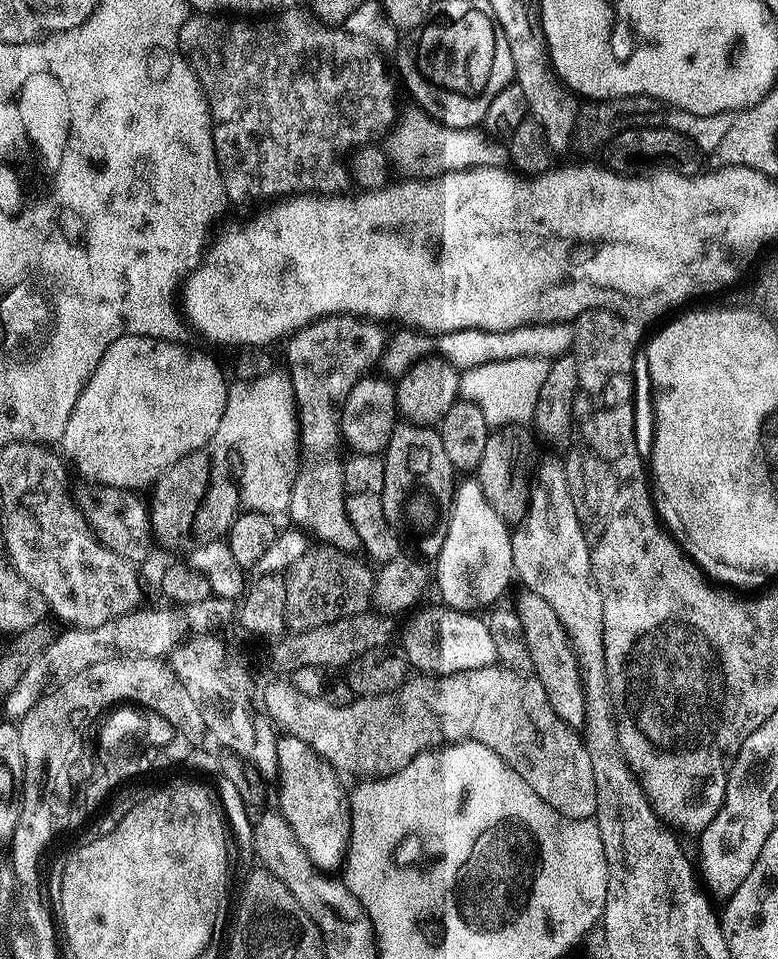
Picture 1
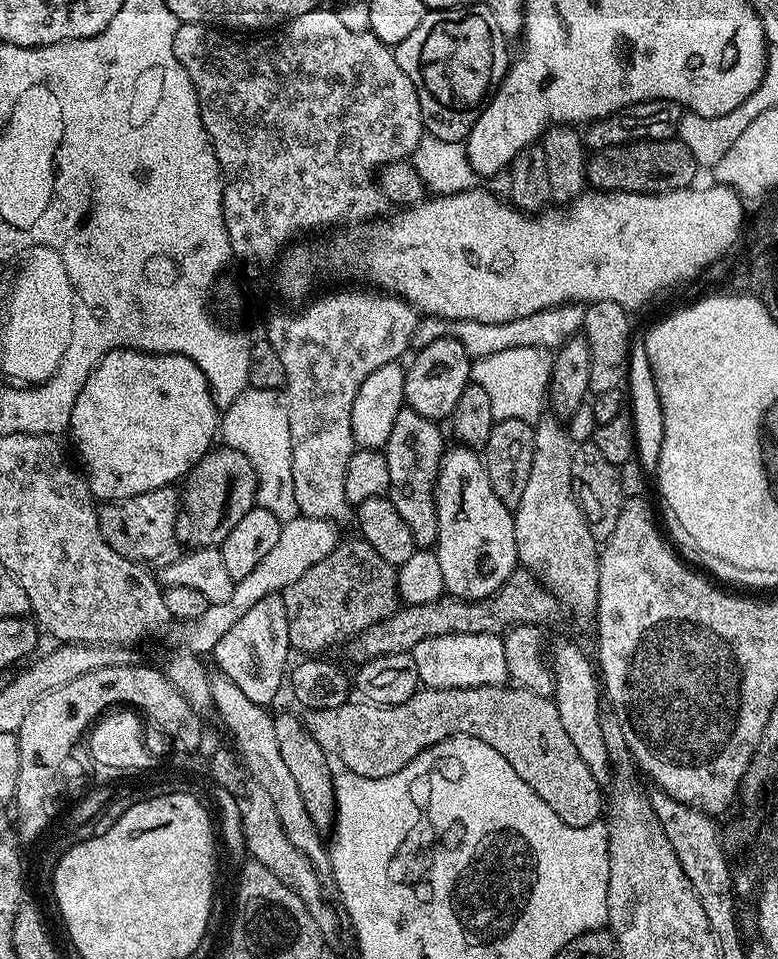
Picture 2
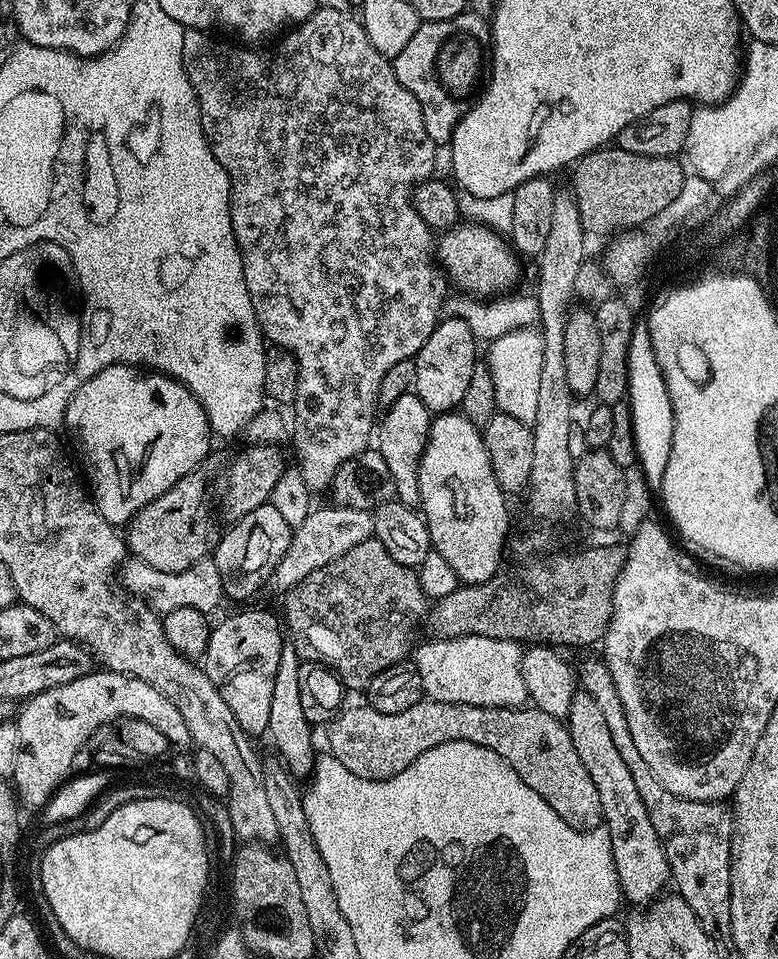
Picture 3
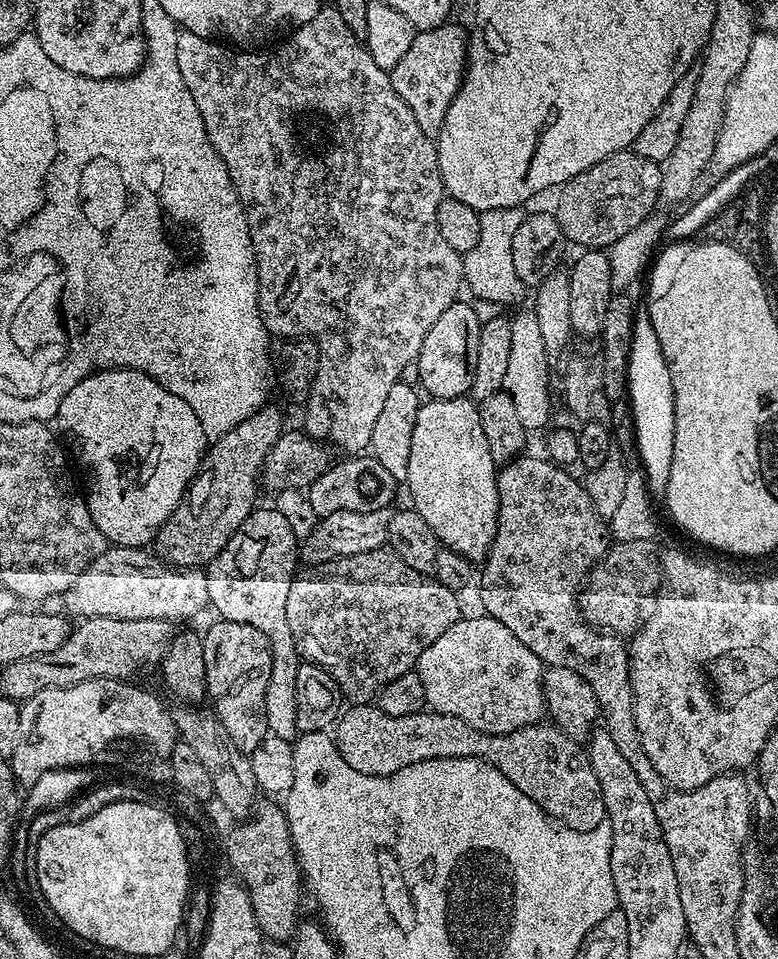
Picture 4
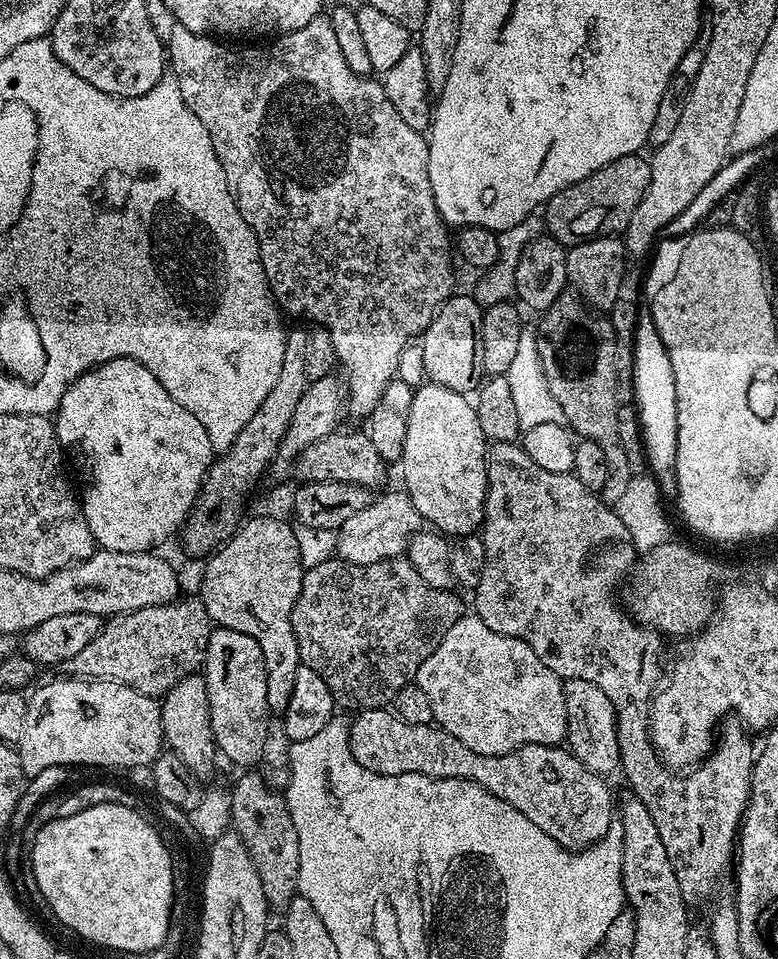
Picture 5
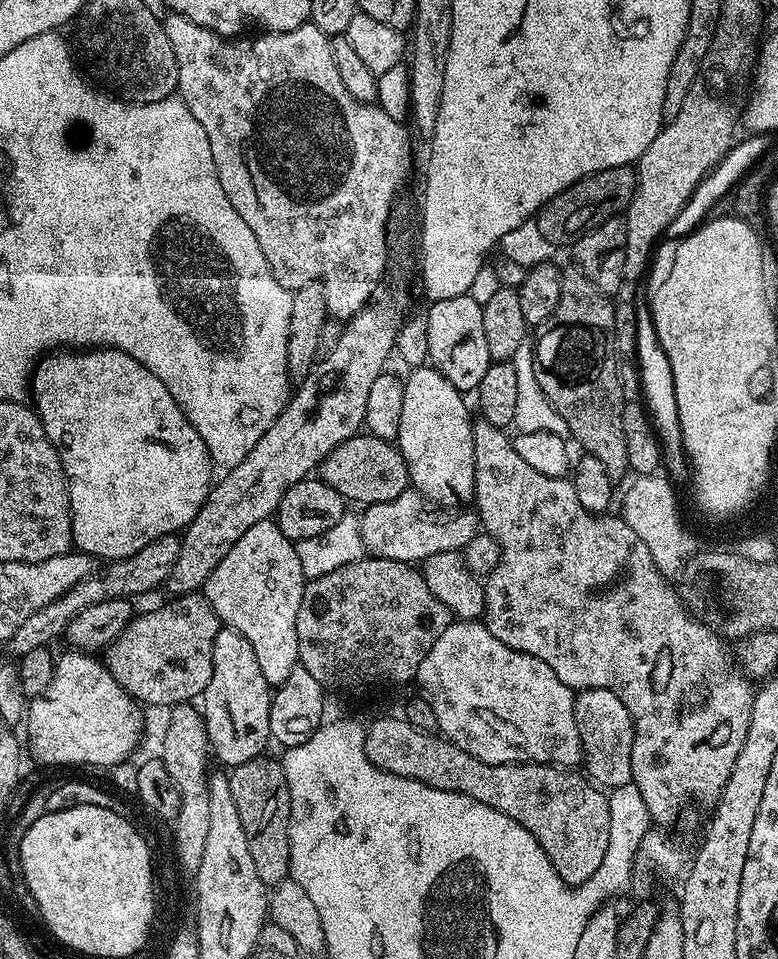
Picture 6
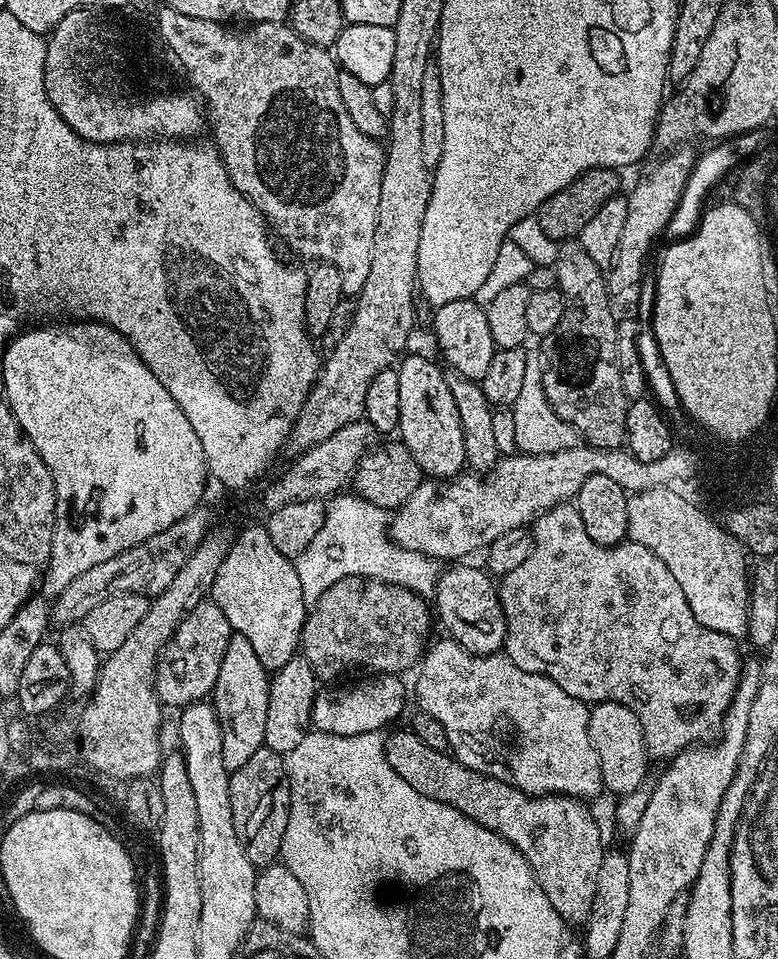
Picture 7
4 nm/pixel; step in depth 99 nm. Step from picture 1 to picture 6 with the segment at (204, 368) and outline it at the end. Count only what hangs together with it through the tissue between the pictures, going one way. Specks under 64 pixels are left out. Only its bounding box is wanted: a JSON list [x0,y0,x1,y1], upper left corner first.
[30,348,214,562]

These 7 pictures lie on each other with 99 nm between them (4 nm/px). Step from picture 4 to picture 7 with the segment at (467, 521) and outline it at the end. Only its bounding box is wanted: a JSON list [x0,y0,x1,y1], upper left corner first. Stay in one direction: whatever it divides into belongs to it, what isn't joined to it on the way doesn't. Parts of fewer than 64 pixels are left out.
[398,355,465,482]

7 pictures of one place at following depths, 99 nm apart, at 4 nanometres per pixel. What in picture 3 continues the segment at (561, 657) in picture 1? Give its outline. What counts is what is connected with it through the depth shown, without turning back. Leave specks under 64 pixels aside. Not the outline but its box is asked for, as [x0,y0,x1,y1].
[566,690,670,906]

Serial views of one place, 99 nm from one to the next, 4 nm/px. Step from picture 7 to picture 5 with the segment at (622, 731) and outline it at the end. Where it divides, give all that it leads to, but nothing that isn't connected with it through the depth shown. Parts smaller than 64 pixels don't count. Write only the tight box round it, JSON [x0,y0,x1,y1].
[564,678,620,777]

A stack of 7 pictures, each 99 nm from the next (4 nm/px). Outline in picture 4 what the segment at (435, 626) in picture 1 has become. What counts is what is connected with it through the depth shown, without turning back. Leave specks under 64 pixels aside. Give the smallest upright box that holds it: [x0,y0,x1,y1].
[414,614,545,736]

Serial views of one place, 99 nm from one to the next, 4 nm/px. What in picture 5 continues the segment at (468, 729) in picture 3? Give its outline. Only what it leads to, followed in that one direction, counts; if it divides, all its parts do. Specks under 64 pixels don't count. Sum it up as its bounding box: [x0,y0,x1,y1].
[348,708,614,850]

